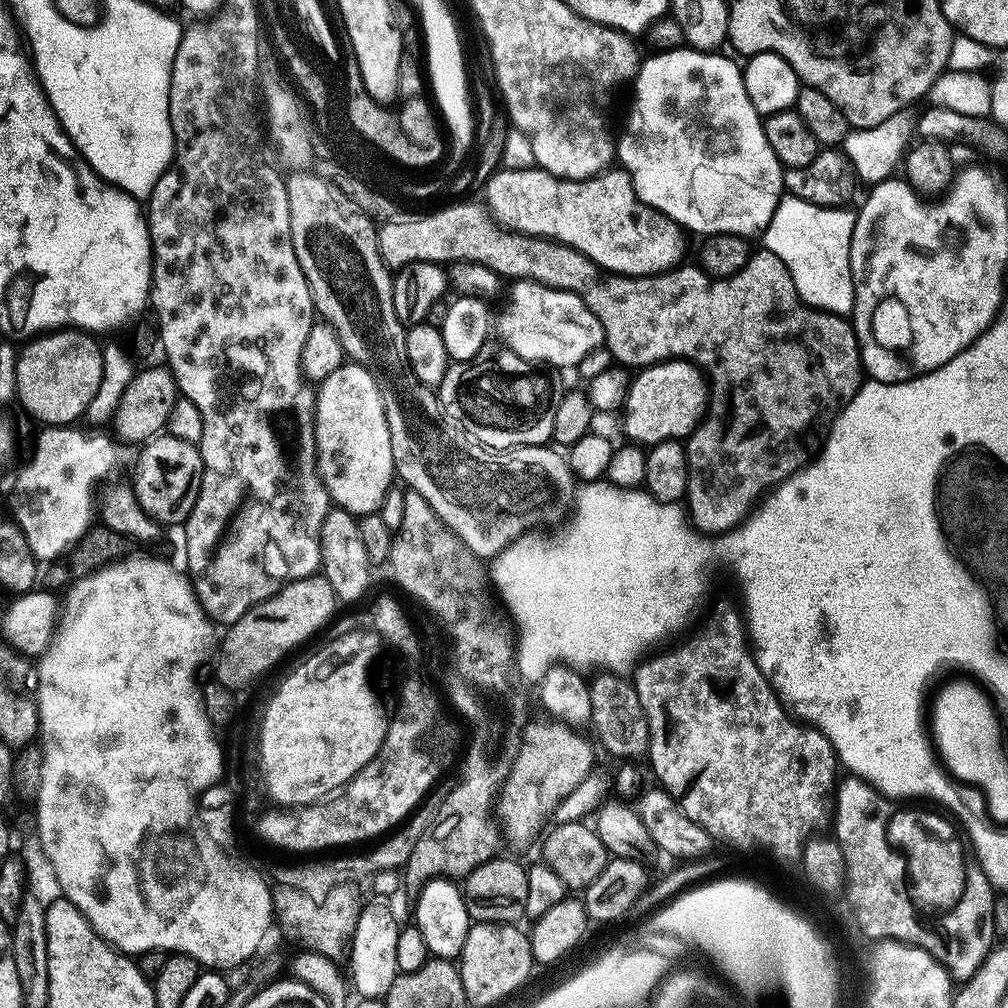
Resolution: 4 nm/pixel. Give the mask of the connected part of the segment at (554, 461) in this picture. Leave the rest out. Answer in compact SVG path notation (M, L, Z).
M292 174L287 177L286 183L290 238L298 266L302 266L302 274L310 286L312 307L315 315L335 332L338 342L344 347L345 357L353 364L361 364L376 380L386 414L386 426L390 430L395 475L399 479L401 476L411 491L422 494L449 532L476 556L497 556L507 544L540 526L536 524L551 516L560 516L564 511L565 515L573 507L578 484L563 451L542 444L487 448L447 412L433 389L418 382L406 358L406 325L398 322L398 314L394 314L393 273L380 253L376 241L378 228L373 217L357 209L329 180L311 174Z

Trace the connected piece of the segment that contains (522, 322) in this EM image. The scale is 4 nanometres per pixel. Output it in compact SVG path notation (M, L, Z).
M512 280L512 289L508 292L508 301L500 312L500 317L495 317L494 332L498 335L499 343L510 349L522 358L541 364L547 364L557 370L564 368L575 369L590 354L590 350L604 344L604 331L598 318L573 292L563 292L557 288L547 288L536 280Z

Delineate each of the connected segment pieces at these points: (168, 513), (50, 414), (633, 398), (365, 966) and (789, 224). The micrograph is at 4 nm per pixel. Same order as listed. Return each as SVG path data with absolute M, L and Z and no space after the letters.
M161 434L153 436L139 452L136 477L131 477L130 483L142 510L146 510L146 514L150 514L150 518L154 518L161 526L183 525L198 498L200 479L204 473L199 447L190 442L182 442L182 438Z
M53 330L27 341L19 349L16 357L15 399L18 402L20 400L21 406L40 426L75 425L83 417L86 406L90 406L94 394L98 394L104 369L104 348L96 340L99 339L95 335L83 330Z
M666 360L647 365L635 373L628 387L628 399L624 401L624 432L629 441L641 446L651 446L663 440L680 440L692 435L708 410L710 384L705 373L686 360Z
M375 893L370 898L357 911L355 932L348 951L350 982L353 991L355 993L357 991L358 996L362 998L369 997L371 994L386 996L390 986L393 985L394 978L398 975L397 942L401 927L392 908L393 901L391 897Z
M789 194L776 207L774 218L770 218L762 233L763 247L782 258L801 300L809 308L851 317L854 282L850 270L850 242L855 225L856 212L847 207L812 205Z

